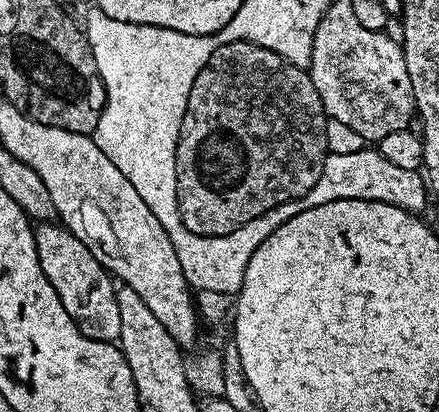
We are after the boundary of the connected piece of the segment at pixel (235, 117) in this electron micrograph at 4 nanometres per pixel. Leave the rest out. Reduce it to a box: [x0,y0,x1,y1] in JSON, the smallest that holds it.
[176,42,329,238]

